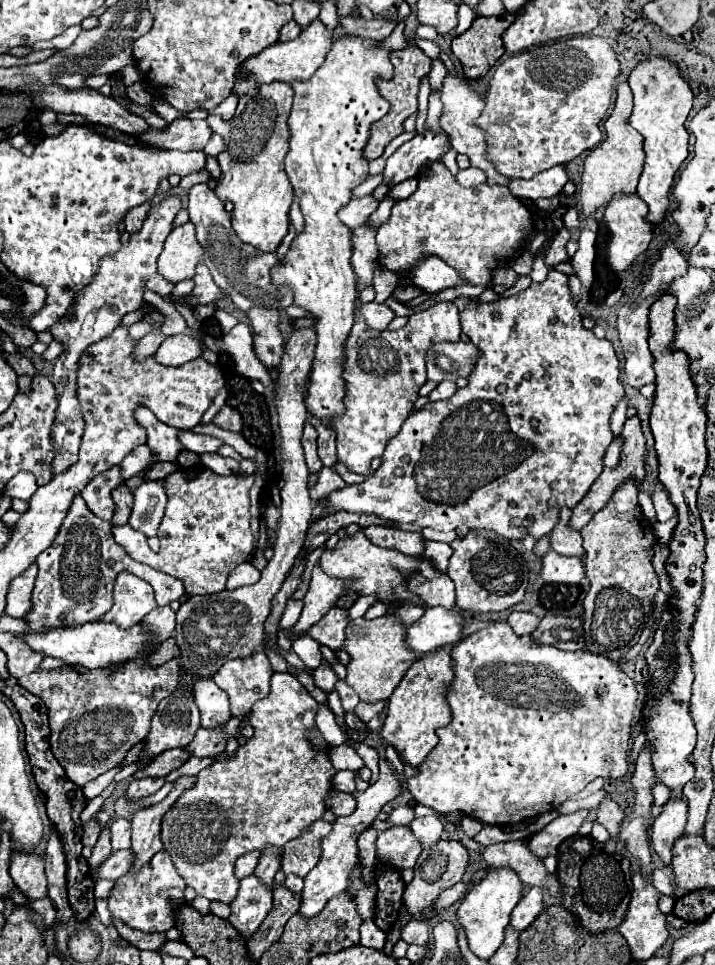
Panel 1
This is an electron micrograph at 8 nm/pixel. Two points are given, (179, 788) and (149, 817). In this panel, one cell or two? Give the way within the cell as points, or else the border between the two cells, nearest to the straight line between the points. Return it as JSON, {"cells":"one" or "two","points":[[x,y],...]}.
{"cells":"one","points":[[153,814]]}

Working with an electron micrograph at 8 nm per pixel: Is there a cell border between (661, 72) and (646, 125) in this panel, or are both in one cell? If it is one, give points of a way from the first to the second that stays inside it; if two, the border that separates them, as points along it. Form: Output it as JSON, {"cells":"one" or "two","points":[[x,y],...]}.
{"cells":"one","points":[[658,99]]}

